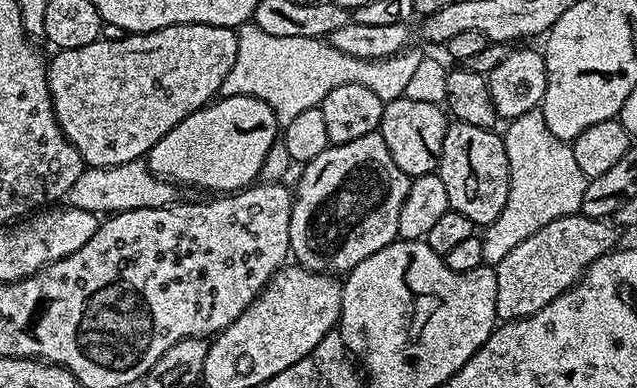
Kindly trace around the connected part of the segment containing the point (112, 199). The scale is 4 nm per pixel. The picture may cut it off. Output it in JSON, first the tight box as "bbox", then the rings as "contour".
{"bbox":[66,159,178,214],"contour":[[[138,159],[109,168],[85,167],[84,172],[78,174],[78,182],[70,186],[66,200],[73,208],[97,214],[115,214],[135,208],[165,208],[177,199],[176,191],[178,188],[175,183],[159,180],[149,170],[147,163]]]}

